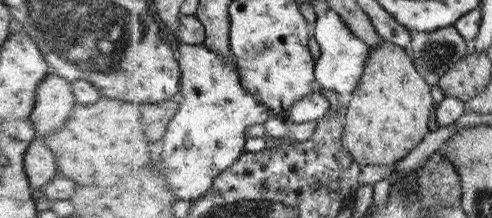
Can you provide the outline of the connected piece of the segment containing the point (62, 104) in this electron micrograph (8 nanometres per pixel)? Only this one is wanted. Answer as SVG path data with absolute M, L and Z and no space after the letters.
M53 71L48 72L38 85L31 115L36 138L45 140L49 134L58 132L76 103L71 82Z

